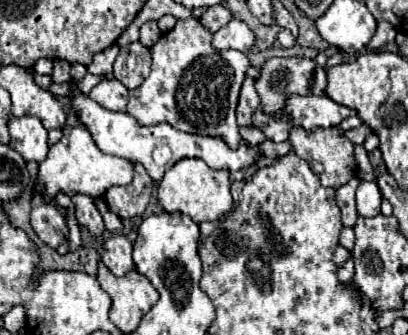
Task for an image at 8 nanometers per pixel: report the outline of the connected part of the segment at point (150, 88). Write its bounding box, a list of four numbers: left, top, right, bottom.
[126,18,250,150]

